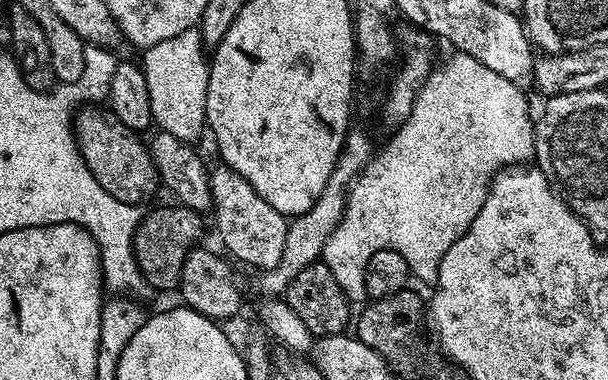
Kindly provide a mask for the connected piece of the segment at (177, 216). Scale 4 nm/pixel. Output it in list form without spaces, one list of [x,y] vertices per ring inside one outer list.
[[[159,207],[144,214],[135,228],[133,250],[138,274],[151,287],[171,287],[180,282],[180,269],[189,248],[199,235],[200,216],[193,210]]]

